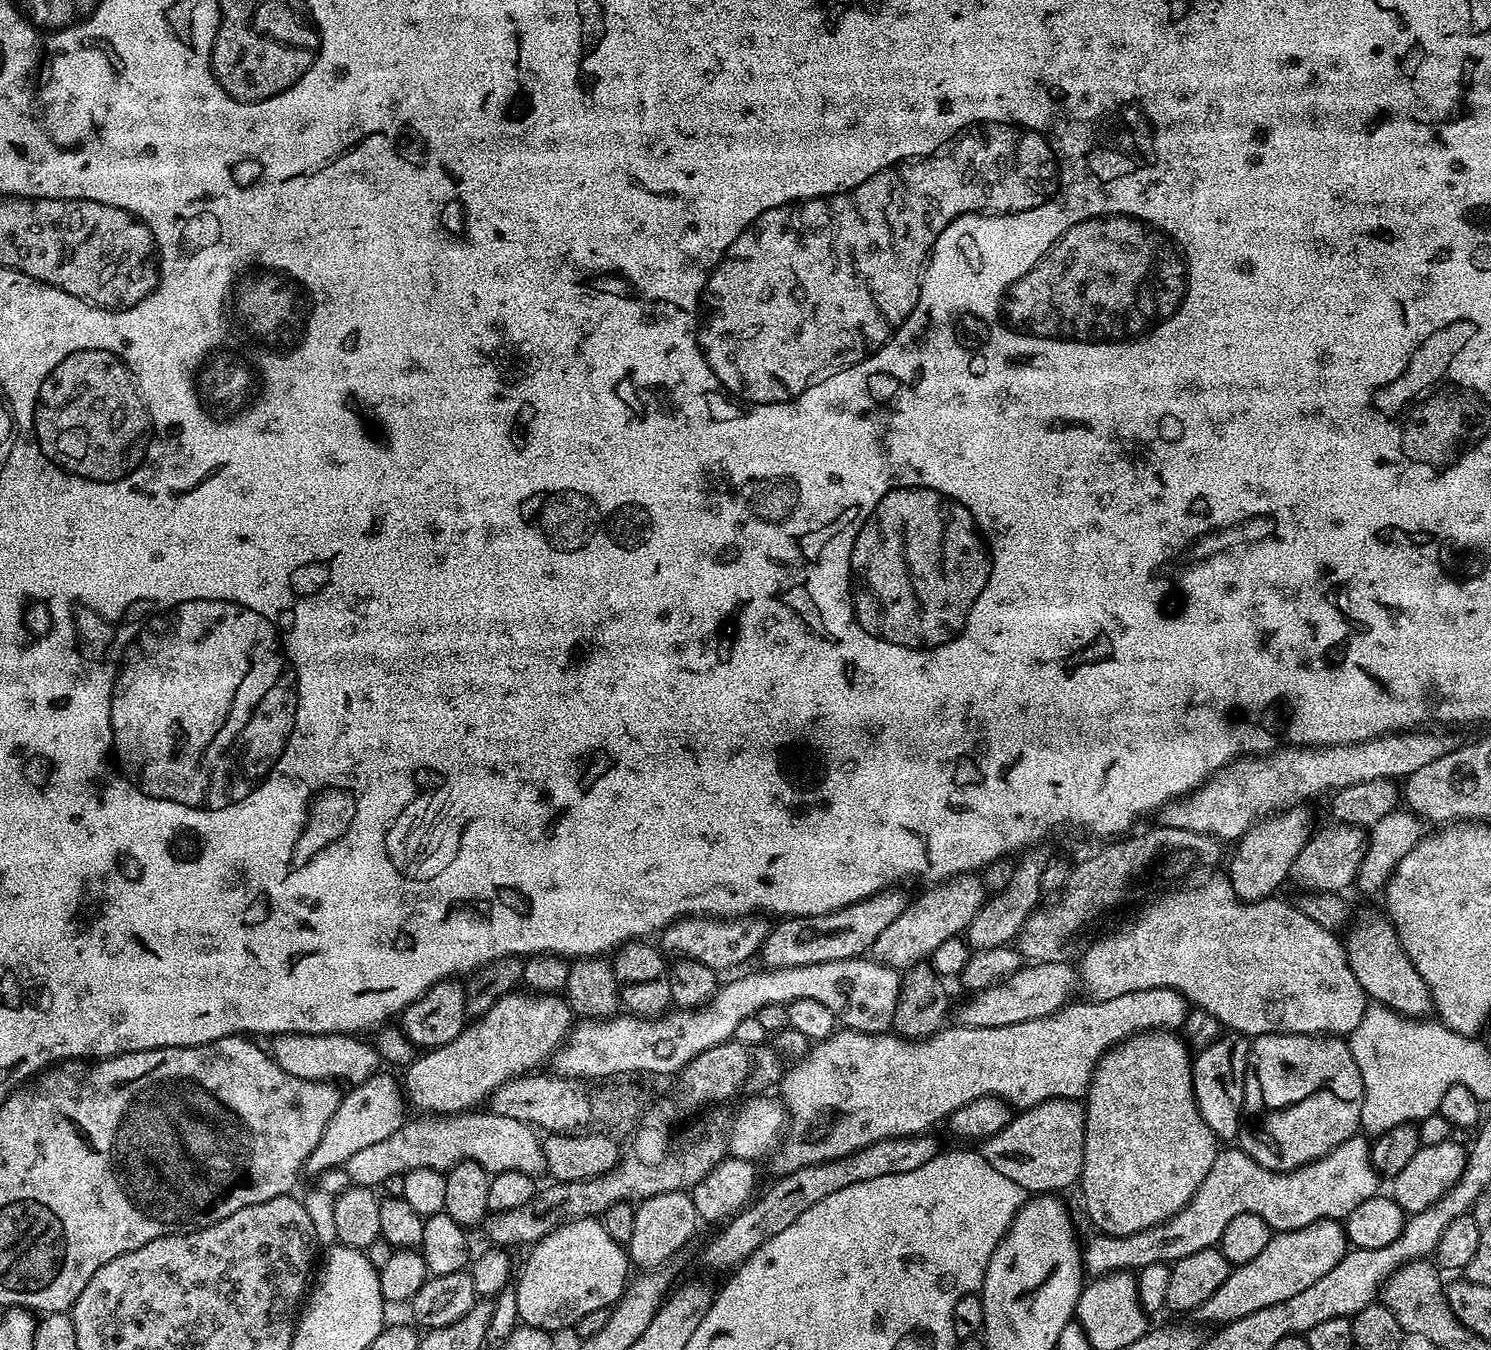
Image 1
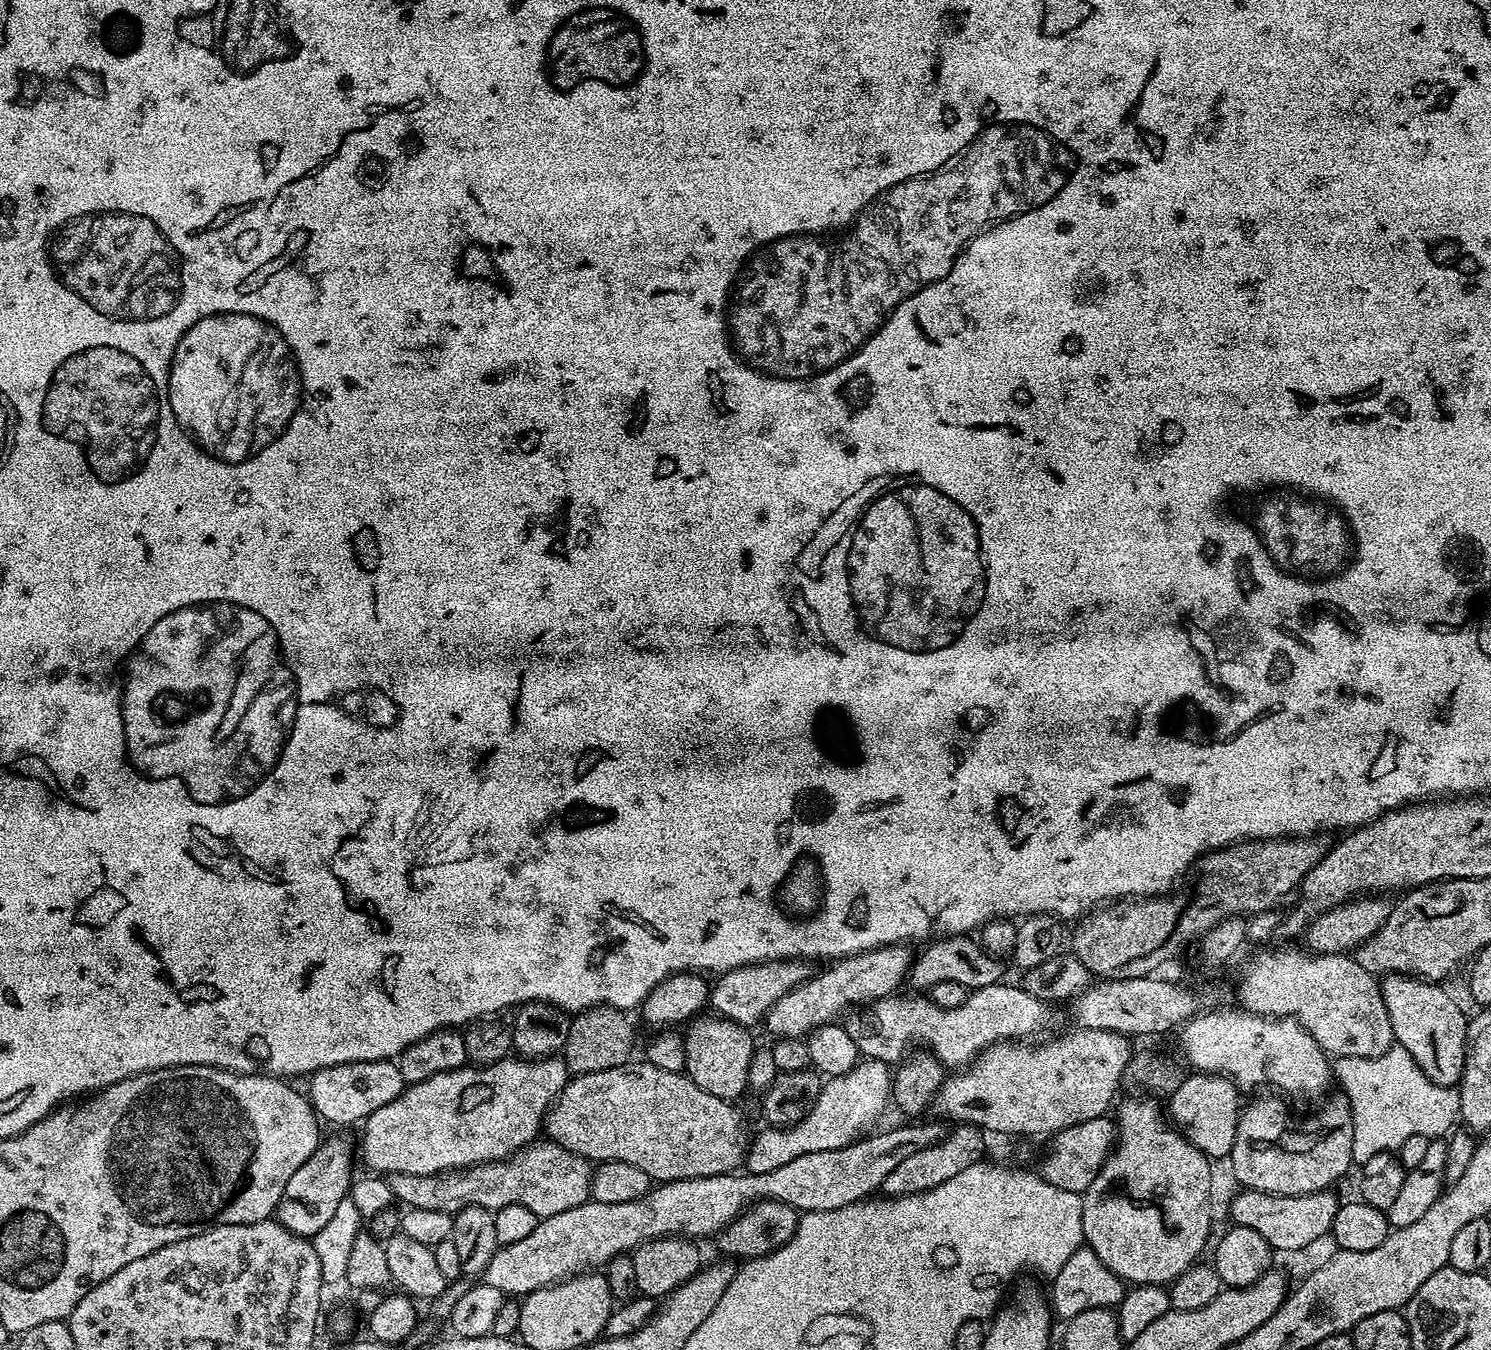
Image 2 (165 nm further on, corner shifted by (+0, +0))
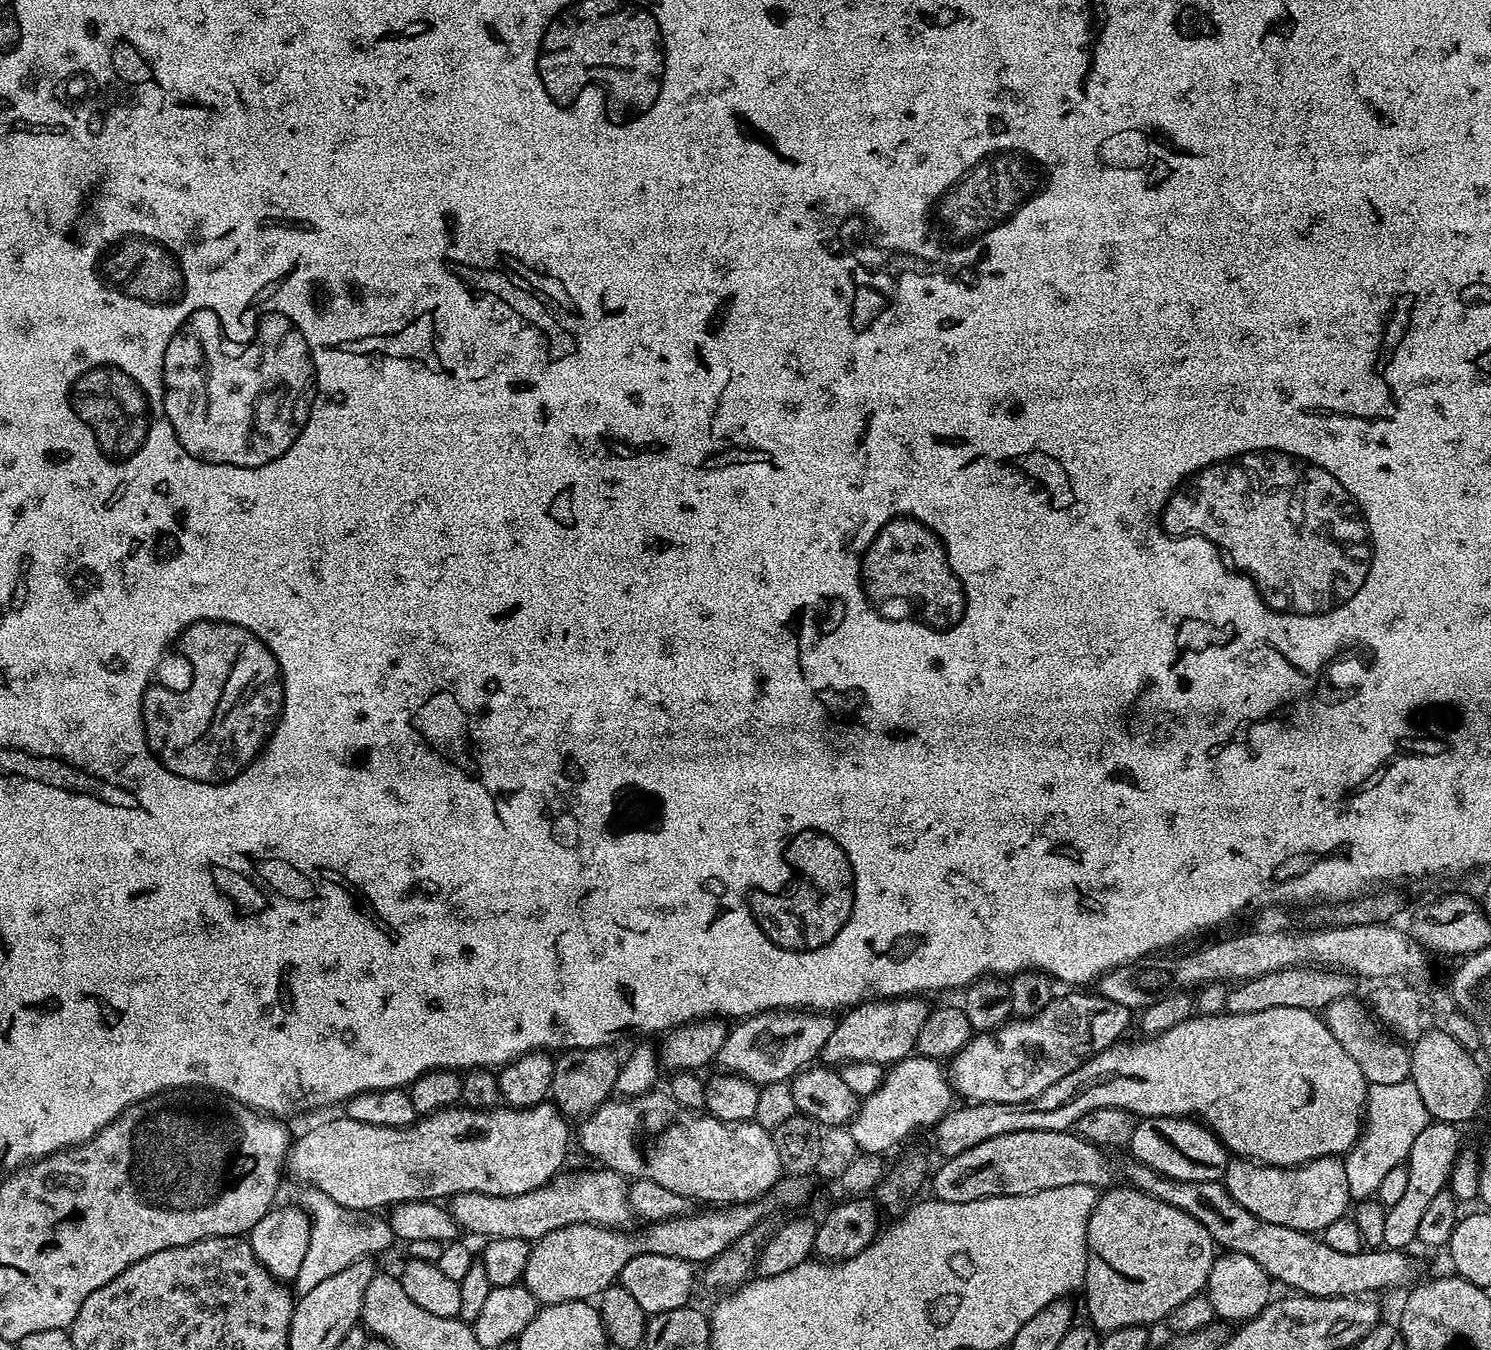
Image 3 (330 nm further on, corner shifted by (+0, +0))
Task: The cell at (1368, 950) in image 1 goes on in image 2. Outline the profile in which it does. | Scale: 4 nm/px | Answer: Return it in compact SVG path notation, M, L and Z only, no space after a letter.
M1388 974L1379 981L1380 994L1384 999L1386 1014L1390 1018L1392 1039L1399 1047L1405 1048L1414 1058L1414 1062L1430 1078L1430 1082L1441 1088L1451 1088L1459 1085L1460 1076L1464 1073L1464 1055L1468 1052L1468 1021L1462 1009L1456 1005L1456 1000L1439 983L1431 980L1421 980L1407 974Z

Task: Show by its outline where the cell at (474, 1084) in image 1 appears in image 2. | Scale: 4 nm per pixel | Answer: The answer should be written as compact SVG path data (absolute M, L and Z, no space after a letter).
M559 1055L546 1056L539 1060L530 1060L527 1058L505 1058L494 1062L493 1064L485 1064L483 1066L465 1066L458 1070L446 1070L442 1074L434 1074L434 1078L426 1078L417 1084L410 1084L405 1087L402 1094L398 1094L398 1098L394 1098L394 1102L386 1102L386 1106L382 1106L378 1110L374 1110L374 1114L370 1114L367 1120L363 1121L364 1137L361 1138L360 1144L358 1140L358 1156L364 1159L365 1169L371 1170L376 1174L432 1174L434 1172L451 1172L454 1168L472 1168L476 1164L489 1164L492 1160L504 1160L508 1156L513 1156L519 1148L525 1148L526 1145L533 1143L541 1135L542 1129L546 1124L548 1109L551 1108L560 1091L568 1085L570 1073L566 1062Z

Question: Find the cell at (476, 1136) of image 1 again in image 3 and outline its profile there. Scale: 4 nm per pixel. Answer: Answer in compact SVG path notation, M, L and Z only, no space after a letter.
M603 1166L571 1180L565 1174L557 1175L549 1184L517 1196L490 1194L458 1194L447 1201L446 1207L463 1233L473 1232L483 1238L522 1238L529 1242L541 1240L546 1234L575 1224L600 1224L603 1228L624 1230L634 1220L628 1201L629 1181L614 1170Z

